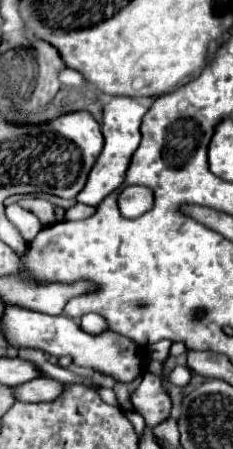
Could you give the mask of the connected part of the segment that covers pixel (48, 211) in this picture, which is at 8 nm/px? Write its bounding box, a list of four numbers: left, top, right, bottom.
[18,198,56,226]

